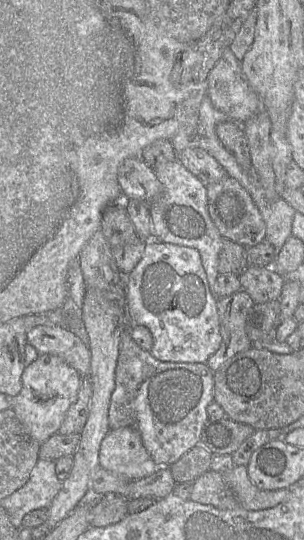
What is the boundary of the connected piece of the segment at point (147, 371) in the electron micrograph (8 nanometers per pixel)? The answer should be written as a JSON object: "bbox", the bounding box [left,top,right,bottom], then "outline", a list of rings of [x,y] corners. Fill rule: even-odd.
{"bbox":[109,325,214,467],"outline":[[[130,325],[121,334],[119,356],[115,370],[115,389],[109,406],[109,428],[136,429],[142,443],[158,467],[170,466],[187,451],[200,443],[203,427],[208,420],[208,405],[214,400],[214,372],[207,363],[164,362],[142,349],[131,337]]]}

